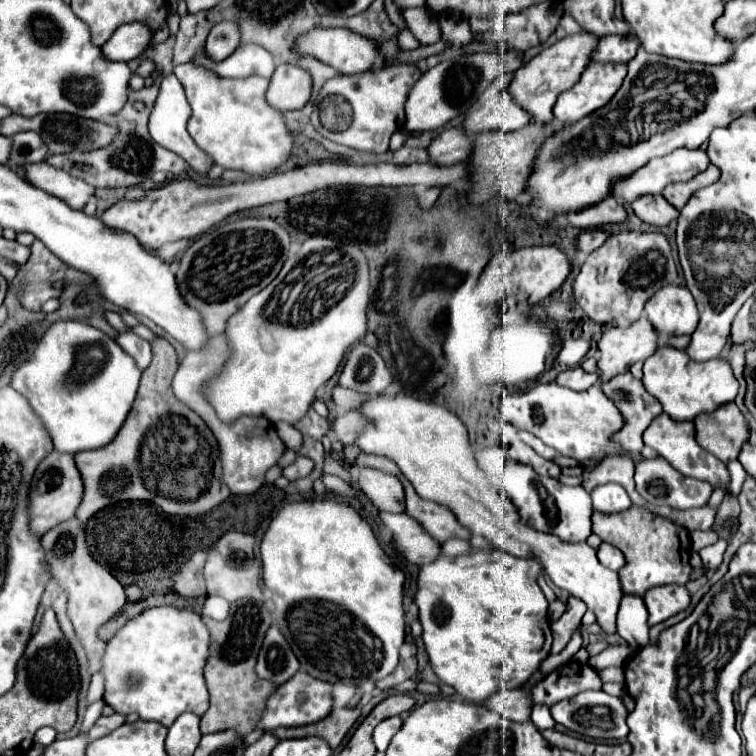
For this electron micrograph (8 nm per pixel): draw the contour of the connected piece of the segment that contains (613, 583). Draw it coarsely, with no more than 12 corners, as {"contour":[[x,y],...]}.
{"contour":[[371,399],[355,441],[473,535],[535,559],[615,633],[617,573],[525,525],[447,407]]}

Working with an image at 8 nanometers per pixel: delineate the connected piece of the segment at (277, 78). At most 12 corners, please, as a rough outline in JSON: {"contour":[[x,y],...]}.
{"contour":[[279,65],[267,101],[279,111],[303,109],[313,79],[297,65]]}

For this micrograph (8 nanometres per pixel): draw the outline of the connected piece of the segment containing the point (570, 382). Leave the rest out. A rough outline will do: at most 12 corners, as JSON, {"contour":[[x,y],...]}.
{"contour":[[581,367],[563,371],[557,377],[559,385],[585,391],[599,377],[585,373]]}

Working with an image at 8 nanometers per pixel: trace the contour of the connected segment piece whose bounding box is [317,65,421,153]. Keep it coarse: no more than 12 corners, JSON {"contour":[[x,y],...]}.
{"contour":[[417,65],[329,79],[317,97],[353,107],[345,131],[323,137],[385,153],[405,127]]}

